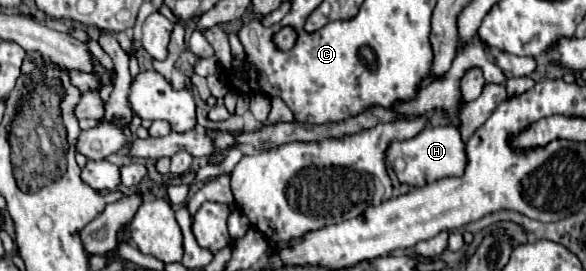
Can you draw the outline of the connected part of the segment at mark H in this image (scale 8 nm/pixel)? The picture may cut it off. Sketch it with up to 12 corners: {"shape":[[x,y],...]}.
{"shape":[[454,126],[394,140],[386,160],[398,180],[422,186],[464,174]]}

